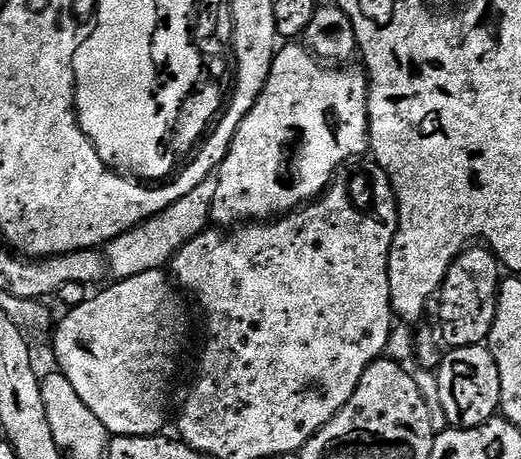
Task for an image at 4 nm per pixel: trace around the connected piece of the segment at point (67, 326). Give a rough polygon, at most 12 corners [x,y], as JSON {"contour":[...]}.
{"contour":[[163,270],[60,322],[58,371],[112,437],[162,433],[187,332]]}

